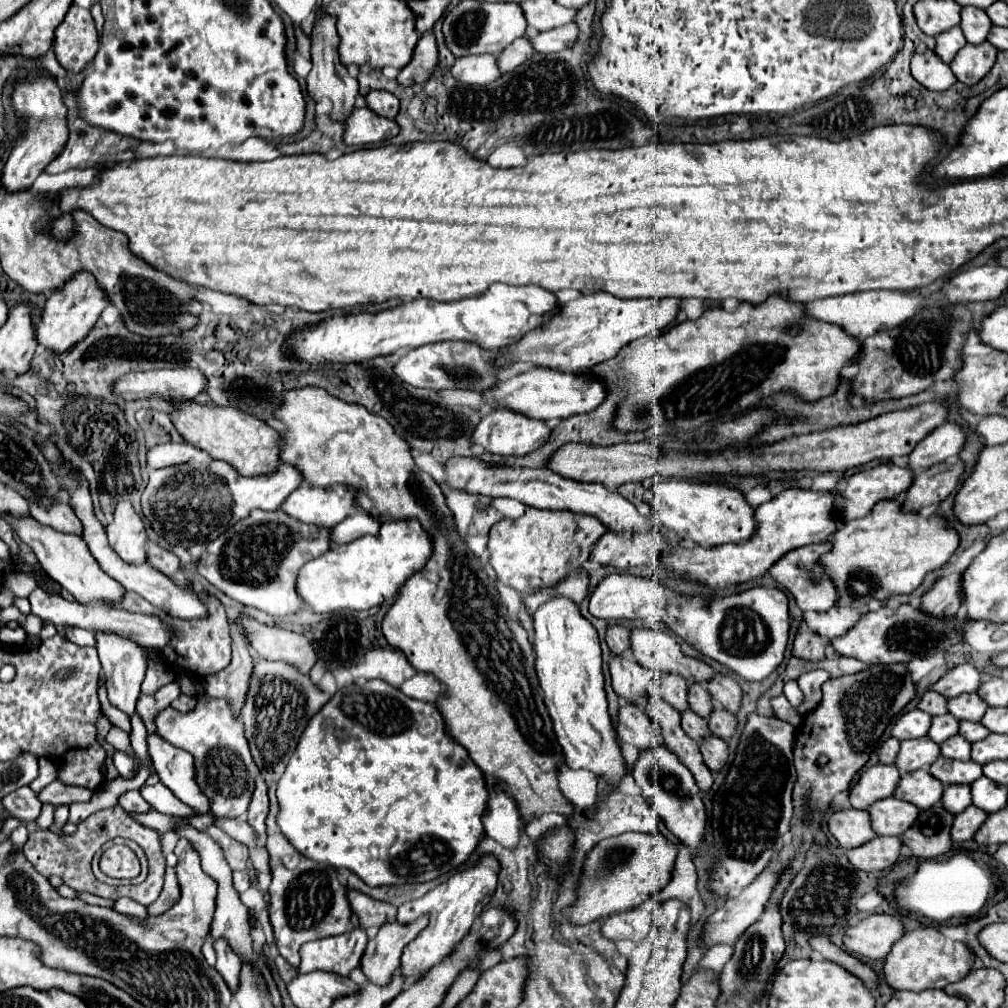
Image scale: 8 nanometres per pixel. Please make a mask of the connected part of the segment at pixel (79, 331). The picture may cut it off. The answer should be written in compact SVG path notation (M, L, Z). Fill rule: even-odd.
M90 273L76 275L70 283L66 283L62 289L54 291L48 297L46 307L42 311L42 321L36 325L38 345L52 351L54 355L70 351L74 345L78 345L80 341L84 341L88 337L88 333L96 325L96 321L98 321L100 313L106 309L106 305L108 305L108 301L102 295L102 291L98 289L96 279Z

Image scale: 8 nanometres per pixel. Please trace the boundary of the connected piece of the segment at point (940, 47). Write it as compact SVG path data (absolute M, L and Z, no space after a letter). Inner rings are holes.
M960 25L948 29L946 33L940 33L936 37L936 47L934 51L942 57L942 61L950 63L954 59L954 55L958 53L958 49L962 49L966 45L966 39L964 39L964 33L960 29Z

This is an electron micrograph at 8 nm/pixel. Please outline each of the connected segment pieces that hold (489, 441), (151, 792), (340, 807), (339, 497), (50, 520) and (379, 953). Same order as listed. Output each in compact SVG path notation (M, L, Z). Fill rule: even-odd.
M492 411L480 419L480 423L476 425L476 429L470 437L470 443L484 447L484 451L488 451L492 455L522 457L522 455L528 455L528 453L536 451L538 447L542 447L546 443L548 435L550 435L550 429L544 425L544 421L522 419L522 415L510 415L510 411Z
M162 783L142 785L140 793L160 813L166 813L166 815L184 815L184 817L190 815L190 809L186 805L182 805L180 799L174 793L170 793Z
M372 679L364 681L362 685L346 685L334 693L334 697L310 719L306 725L298 747L292 755L292 759L286 765L286 771L278 783L278 803L280 803L280 813L278 813L278 827L280 831L290 839L290 843L308 859L316 863L324 863L336 869L348 869L356 873L366 885L370 887L382 887L382 885L406 885L406 883L426 883L432 879L438 879L442 875L452 873L452 867L460 867L466 863L466 859L476 851L478 841L484 837L484 825L482 817L488 809L488 789L484 781L484 773L472 763L468 757L466 749L460 747L458 743L450 741L450 737L444 731L444 723L436 709L430 703L412 699L402 695L396 687L388 685L382 679ZM420 719L432 721L420 731Z
M302 483L282 505L282 511L290 517L316 525L322 529L332 529L338 525L354 507L350 487L306 487Z
M30 503L30 513L36 521L40 521L42 525L48 525L60 533L68 533L68 535L78 535L82 537L82 523L80 519L74 515L74 511L70 511L68 503L54 503L54 507L46 509L42 507L42 503Z
M426 915L410 925L386 923L380 927L376 939L368 941L364 957L360 961L360 969L368 977L370 983L378 987L386 987L394 973L400 969L400 957L404 947L426 927Z

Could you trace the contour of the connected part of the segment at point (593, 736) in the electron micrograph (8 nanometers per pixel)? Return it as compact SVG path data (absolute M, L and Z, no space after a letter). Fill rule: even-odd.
M562 595L542 603L532 619L536 671L566 765L570 769L590 769L612 785L620 783L626 767L608 715L602 677L602 649L596 629L580 615L576 603Z

